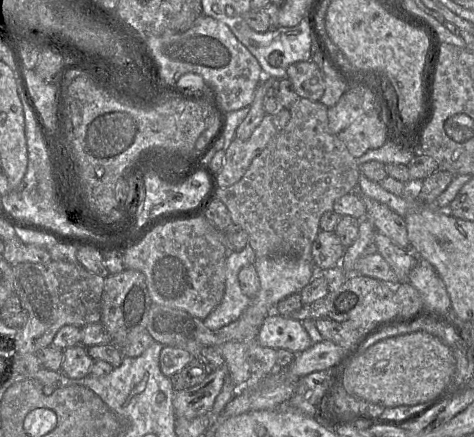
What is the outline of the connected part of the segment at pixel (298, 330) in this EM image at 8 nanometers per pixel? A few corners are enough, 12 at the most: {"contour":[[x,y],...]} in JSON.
{"contour":[[275,311],[259,328],[263,347],[302,353],[313,345],[301,321]]}

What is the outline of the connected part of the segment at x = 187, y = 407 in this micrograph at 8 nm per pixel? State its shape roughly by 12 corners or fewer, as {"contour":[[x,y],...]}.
{"contour":[[223,366],[201,383],[177,391],[176,417],[210,414],[226,380]]}

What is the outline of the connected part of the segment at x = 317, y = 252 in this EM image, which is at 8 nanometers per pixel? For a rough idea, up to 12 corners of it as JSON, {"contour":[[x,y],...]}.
{"contour":[[320,231],[311,248],[316,269],[340,265],[345,249],[335,232]]}

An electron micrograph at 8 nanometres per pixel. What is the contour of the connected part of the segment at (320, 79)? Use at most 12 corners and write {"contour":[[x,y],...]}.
{"contour":[[312,60],[289,65],[300,98],[320,101],[324,74]]}

